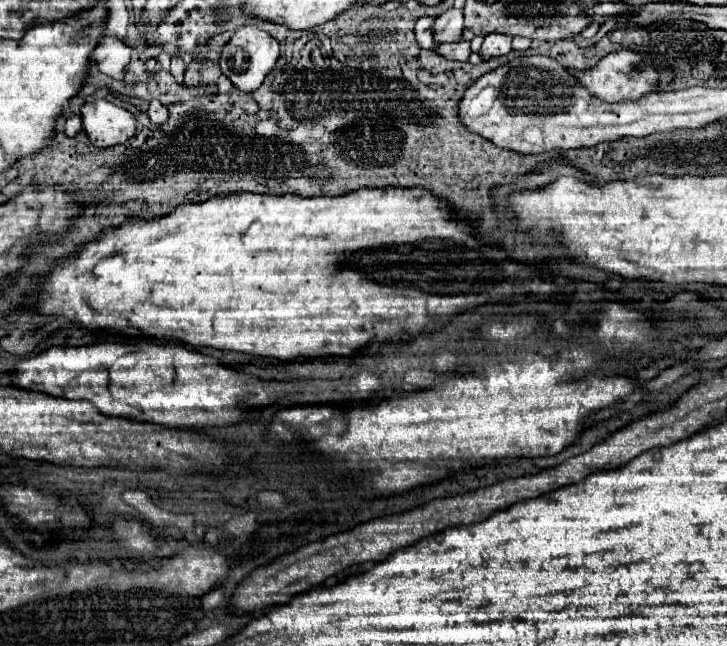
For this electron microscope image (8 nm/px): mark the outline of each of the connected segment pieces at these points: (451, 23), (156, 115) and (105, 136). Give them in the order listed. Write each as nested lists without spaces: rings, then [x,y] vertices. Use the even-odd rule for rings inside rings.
[[[446,10],[440,18],[436,18],[434,26],[432,26],[432,34],[434,34],[434,42],[436,44],[444,44],[444,42],[458,42],[462,36],[462,28],[464,28],[464,16],[462,10]]]
[[[150,102],[147,114],[150,121],[156,126],[164,124],[168,120],[168,108],[160,102]]]
[[[106,100],[86,102],[80,108],[82,126],[96,148],[108,148],[130,140],[136,134],[136,118]]]

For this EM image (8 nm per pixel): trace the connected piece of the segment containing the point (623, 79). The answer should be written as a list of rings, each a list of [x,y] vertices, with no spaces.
[[[620,50],[612,52],[606,58],[602,58],[592,70],[586,72],[572,72],[578,82],[590,90],[590,94],[596,94],[600,100],[606,102],[622,102],[622,100],[638,100],[646,94],[656,90],[656,84],[660,80],[660,74],[654,66],[650,66],[638,52],[634,50]]]

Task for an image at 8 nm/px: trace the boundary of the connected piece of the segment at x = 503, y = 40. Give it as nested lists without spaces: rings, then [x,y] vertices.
[[[488,34],[484,38],[484,44],[480,48],[480,56],[482,60],[490,60],[494,56],[504,56],[504,54],[510,54],[512,46],[510,46],[512,38],[506,36],[506,34]]]

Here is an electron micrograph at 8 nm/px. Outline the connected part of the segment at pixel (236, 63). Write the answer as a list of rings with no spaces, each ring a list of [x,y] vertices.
[[[242,26],[240,30],[234,32],[230,42],[224,46],[224,50],[220,54],[220,68],[222,68],[222,74],[238,90],[254,92],[264,82],[266,74],[274,68],[274,64],[278,60],[278,52],[280,52],[280,44],[274,38],[270,38],[264,30],[258,30],[254,26]]]

